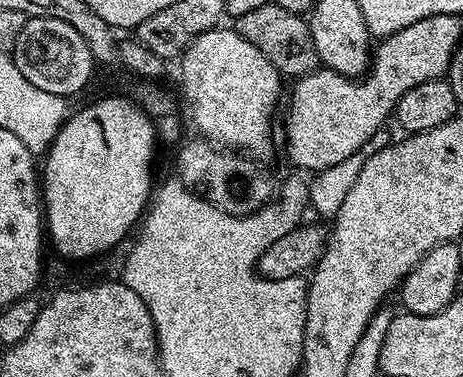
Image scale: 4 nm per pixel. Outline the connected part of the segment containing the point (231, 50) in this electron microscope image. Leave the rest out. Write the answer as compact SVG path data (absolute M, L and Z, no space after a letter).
M213 29L198 36L184 54L179 56L180 87L184 90L182 103L186 108L187 118L201 131L205 140L224 149L239 149L244 153L264 151L272 143L272 106L280 99L280 70L250 41L246 41L234 29Z

